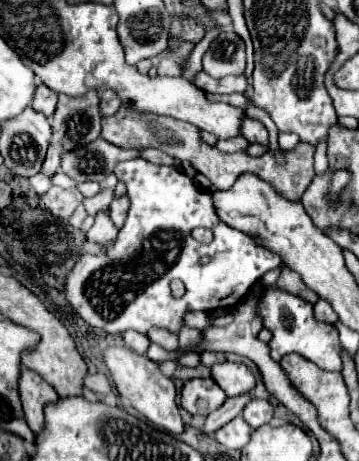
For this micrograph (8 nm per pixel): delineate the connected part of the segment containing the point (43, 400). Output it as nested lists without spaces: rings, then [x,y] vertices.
[[[22,368],[20,398],[28,426],[34,434],[40,434],[44,430],[44,408],[46,404],[58,402],[58,394],[38,374],[32,374],[32,370]]]

